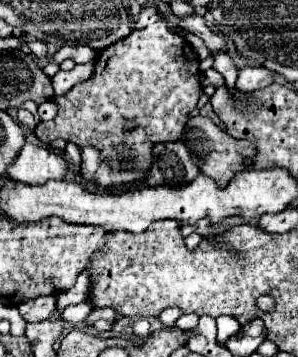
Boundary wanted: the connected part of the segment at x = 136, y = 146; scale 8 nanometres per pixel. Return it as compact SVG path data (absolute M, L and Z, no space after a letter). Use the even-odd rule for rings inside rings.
M156 21L146 29L134 29L124 41L110 45L96 57L96 69L90 79L74 85L68 95L54 97L58 103L58 115L52 121L42 121L36 125L34 133L42 143L52 143L54 139L66 139L80 147L82 153L82 177L88 183L108 187L120 183L142 181L152 165L152 147L164 141L180 139L188 113L196 107L200 99L200 59L192 45L168 29L166 21ZM134 119L138 125L132 131L124 129L124 121Z

